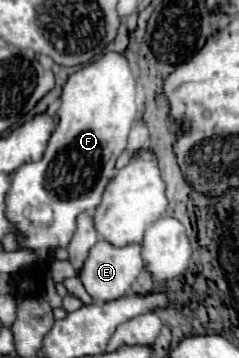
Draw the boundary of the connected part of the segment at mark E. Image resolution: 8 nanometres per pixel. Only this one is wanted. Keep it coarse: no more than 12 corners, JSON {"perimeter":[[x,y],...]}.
{"perimeter":[[99,240],[79,272],[95,302],[129,292],[143,270],[139,244]]}

